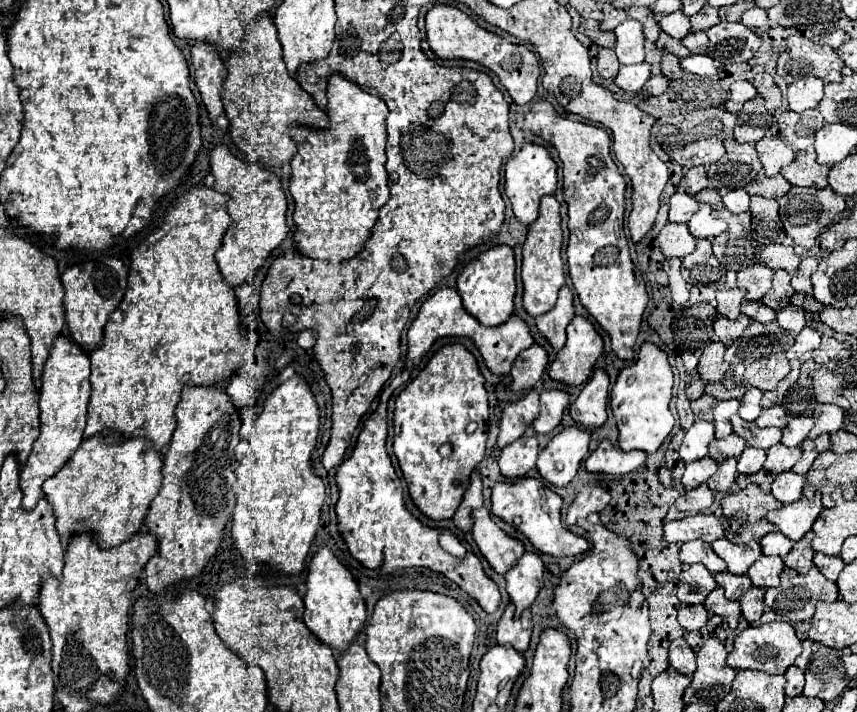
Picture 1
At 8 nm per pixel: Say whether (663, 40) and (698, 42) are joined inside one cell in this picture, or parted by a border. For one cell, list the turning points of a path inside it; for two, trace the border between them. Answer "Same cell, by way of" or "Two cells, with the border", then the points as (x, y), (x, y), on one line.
Two cells, with the border (682, 40), (682, 43), (691, 51), (691, 54)

